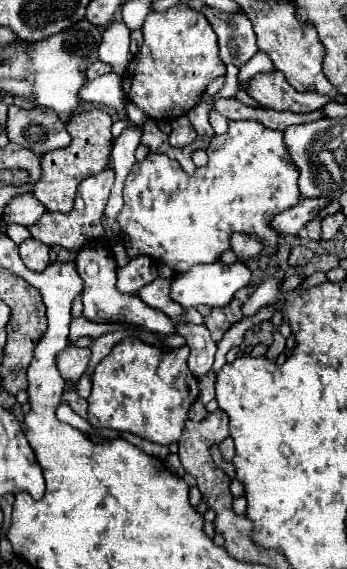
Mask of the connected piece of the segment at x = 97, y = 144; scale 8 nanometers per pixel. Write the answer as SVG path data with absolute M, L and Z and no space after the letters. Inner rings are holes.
M81 111L67 123L67 131L71 133L73 141L69 147L53 149L41 157L43 175L41 181L33 187L35 197L45 205L51 213L69 213L73 209L75 201L75 189L77 185L91 175L97 175L99 171L107 169L109 155L111 155L111 117L101 111Z

